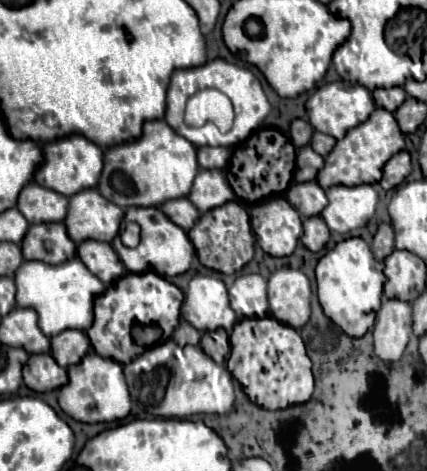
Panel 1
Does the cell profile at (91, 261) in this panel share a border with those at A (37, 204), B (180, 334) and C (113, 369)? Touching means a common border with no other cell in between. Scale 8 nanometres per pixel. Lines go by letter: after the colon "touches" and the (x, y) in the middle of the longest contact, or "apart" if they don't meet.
A: apart
B: apart
C: apart

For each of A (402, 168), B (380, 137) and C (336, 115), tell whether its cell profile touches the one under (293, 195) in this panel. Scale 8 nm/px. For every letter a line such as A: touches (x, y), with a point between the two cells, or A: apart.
A: apart
B: touches (320, 185)
C: apart

